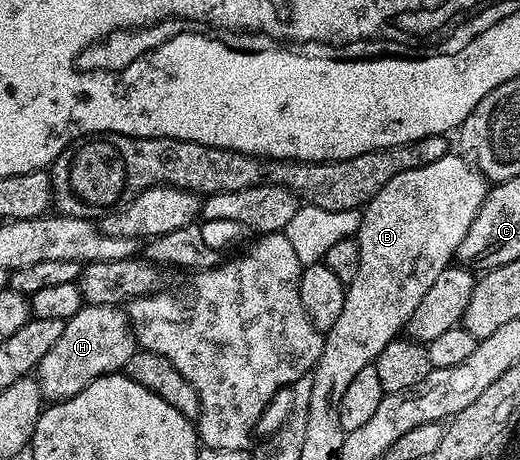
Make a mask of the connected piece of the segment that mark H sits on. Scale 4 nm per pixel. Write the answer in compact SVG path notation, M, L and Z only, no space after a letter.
M82 305L75 317L65 320L59 341L55 341L55 345L51 345L51 350L47 352L47 357L39 361L35 378L46 400L70 399L75 397L75 393L87 389L91 381L120 372L131 359L131 353L138 350L129 316L120 306Z

